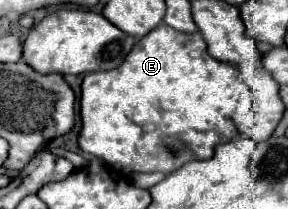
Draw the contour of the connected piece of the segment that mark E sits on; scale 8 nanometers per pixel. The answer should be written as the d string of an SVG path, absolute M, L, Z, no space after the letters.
M160 24L156 30L134 44L126 60L120 64L118 74L110 74L108 70L84 76L80 100L82 130L78 134L78 146L80 150L104 160L108 166L122 174L170 174L190 160L212 158L214 146L218 144L244 138L237 132L236 120L248 116L252 108L254 104L250 86L242 78L238 78L238 70L234 66L218 62L208 54L206 42L200 32L176 34L170 26Z

